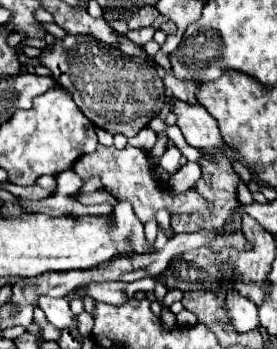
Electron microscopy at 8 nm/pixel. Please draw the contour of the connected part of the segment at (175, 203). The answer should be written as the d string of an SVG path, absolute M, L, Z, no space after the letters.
M97 145L97 149L89 155L83 155L77 159L73 171L81 177L83 183L87 183L91 177L99 177L101 189L111 193L117 201L127 201L133 205L135 215L139 217L141 223L147 223L149 219L155 217L159 209L167 209L171 215L189 215L189 213L199 213L203 217L209 217L213 213L213 205L197 193L195 187L191 187L185 193L173 193L169 185L165 185L161 179L155 177L155 165L149 159L149 153L127 145L125 149L117 147L105 147Z

